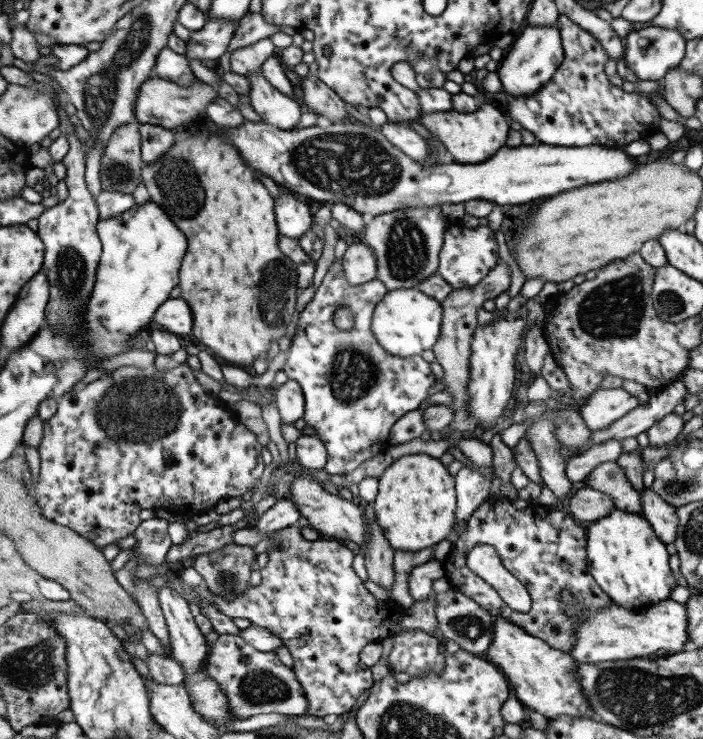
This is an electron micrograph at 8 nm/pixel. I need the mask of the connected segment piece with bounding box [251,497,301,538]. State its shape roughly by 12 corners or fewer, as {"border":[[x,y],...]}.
{"border":[[282,497],[251,528],[265,538],[297,524],[301,514]]}

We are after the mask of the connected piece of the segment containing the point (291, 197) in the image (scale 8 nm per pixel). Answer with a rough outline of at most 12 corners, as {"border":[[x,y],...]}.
{"border":[[282,187],[275,219],[299,240],[312,227],[309,201]]}

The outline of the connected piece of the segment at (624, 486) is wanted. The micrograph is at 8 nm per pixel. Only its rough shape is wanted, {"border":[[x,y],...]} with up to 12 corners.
{"border":[[616,461],[592,470],[582,486],[608,494],[615,509],[642,514],[638,489]]}

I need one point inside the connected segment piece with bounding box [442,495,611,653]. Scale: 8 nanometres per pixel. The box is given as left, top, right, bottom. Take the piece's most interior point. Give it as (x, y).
(547, 552)

